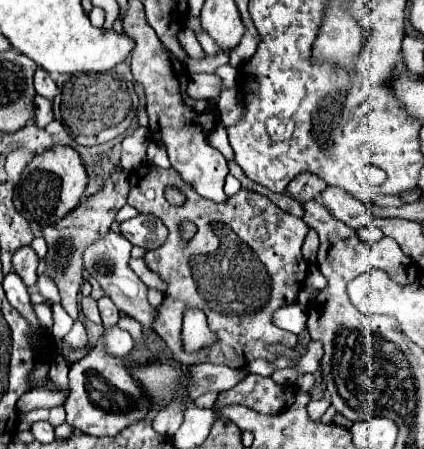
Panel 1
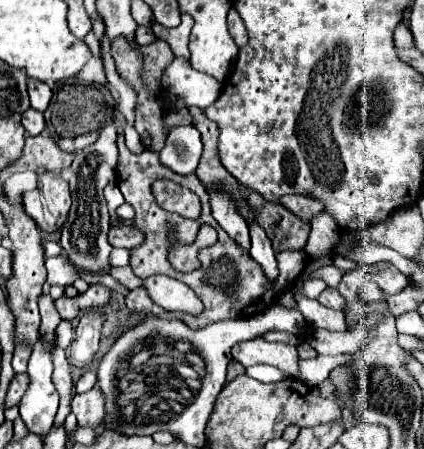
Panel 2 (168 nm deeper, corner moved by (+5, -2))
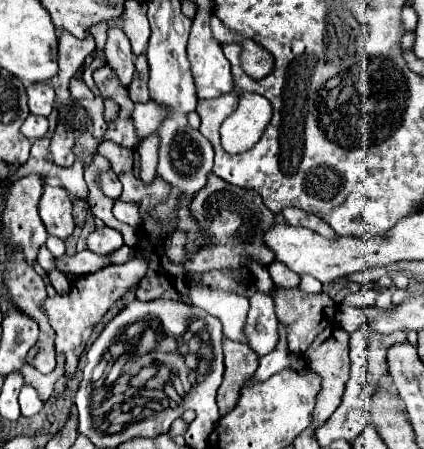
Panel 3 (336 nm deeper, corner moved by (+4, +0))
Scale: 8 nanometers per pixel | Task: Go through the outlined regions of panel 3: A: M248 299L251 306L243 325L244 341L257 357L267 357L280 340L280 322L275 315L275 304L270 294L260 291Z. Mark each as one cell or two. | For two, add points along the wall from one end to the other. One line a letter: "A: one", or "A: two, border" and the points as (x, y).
A: one

